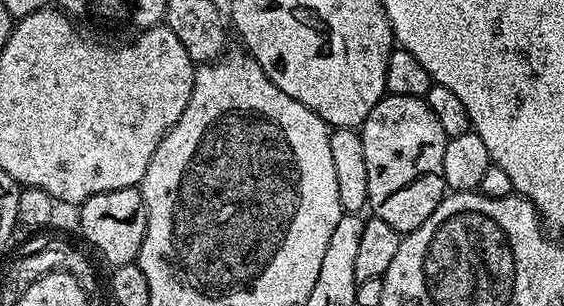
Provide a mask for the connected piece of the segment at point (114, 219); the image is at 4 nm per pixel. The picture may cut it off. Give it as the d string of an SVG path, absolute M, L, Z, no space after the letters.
M138 186L93 194L87 202L81 203L79 210L82 210L78 214L82 234L98 249L98 254L107 262L107 267L137 262L146 231L146 205Z

